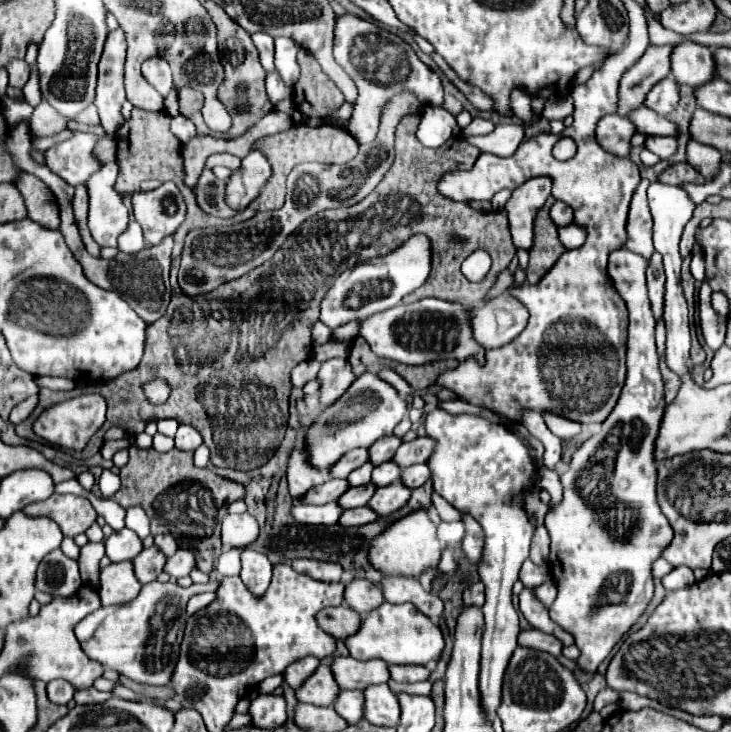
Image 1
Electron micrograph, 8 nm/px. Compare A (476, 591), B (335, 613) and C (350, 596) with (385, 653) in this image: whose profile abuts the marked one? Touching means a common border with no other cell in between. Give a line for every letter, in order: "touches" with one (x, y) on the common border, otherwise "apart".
A: apart
B: touches (355, 631)
C: touches (373, 609)

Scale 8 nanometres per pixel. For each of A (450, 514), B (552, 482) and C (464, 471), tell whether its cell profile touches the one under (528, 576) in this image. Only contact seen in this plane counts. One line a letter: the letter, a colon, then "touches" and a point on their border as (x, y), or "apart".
A: apart
B: apart
C: touches (520, 567)

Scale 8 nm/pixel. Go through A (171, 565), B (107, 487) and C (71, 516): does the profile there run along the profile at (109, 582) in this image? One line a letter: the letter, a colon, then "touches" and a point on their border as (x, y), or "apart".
A: apart
B: apart
C: apart

